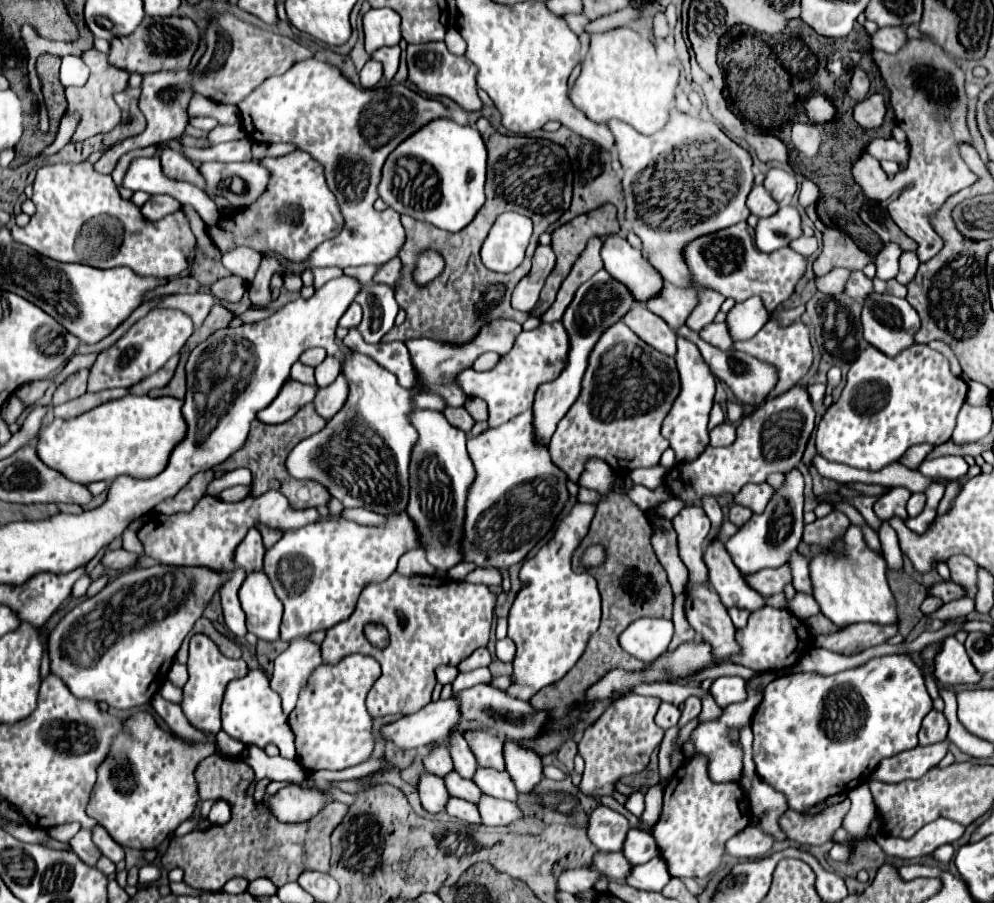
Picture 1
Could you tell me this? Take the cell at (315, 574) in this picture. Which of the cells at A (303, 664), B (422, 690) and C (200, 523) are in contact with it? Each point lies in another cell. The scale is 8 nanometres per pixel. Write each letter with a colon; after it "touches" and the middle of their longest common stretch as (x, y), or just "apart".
A: touches (297, 637)
B: touches (359, 597)
C: touches (301, 527)

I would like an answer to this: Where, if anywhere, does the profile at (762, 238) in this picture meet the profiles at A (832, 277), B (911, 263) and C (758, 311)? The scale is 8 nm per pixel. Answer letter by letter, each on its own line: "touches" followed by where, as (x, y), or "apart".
A: apart
B: apart
C: apart

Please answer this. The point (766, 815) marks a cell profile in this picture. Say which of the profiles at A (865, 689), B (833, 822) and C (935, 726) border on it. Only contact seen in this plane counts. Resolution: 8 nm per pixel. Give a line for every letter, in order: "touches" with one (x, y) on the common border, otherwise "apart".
A: touches (774, 788)
B: touches (779, 823)
C: apart

